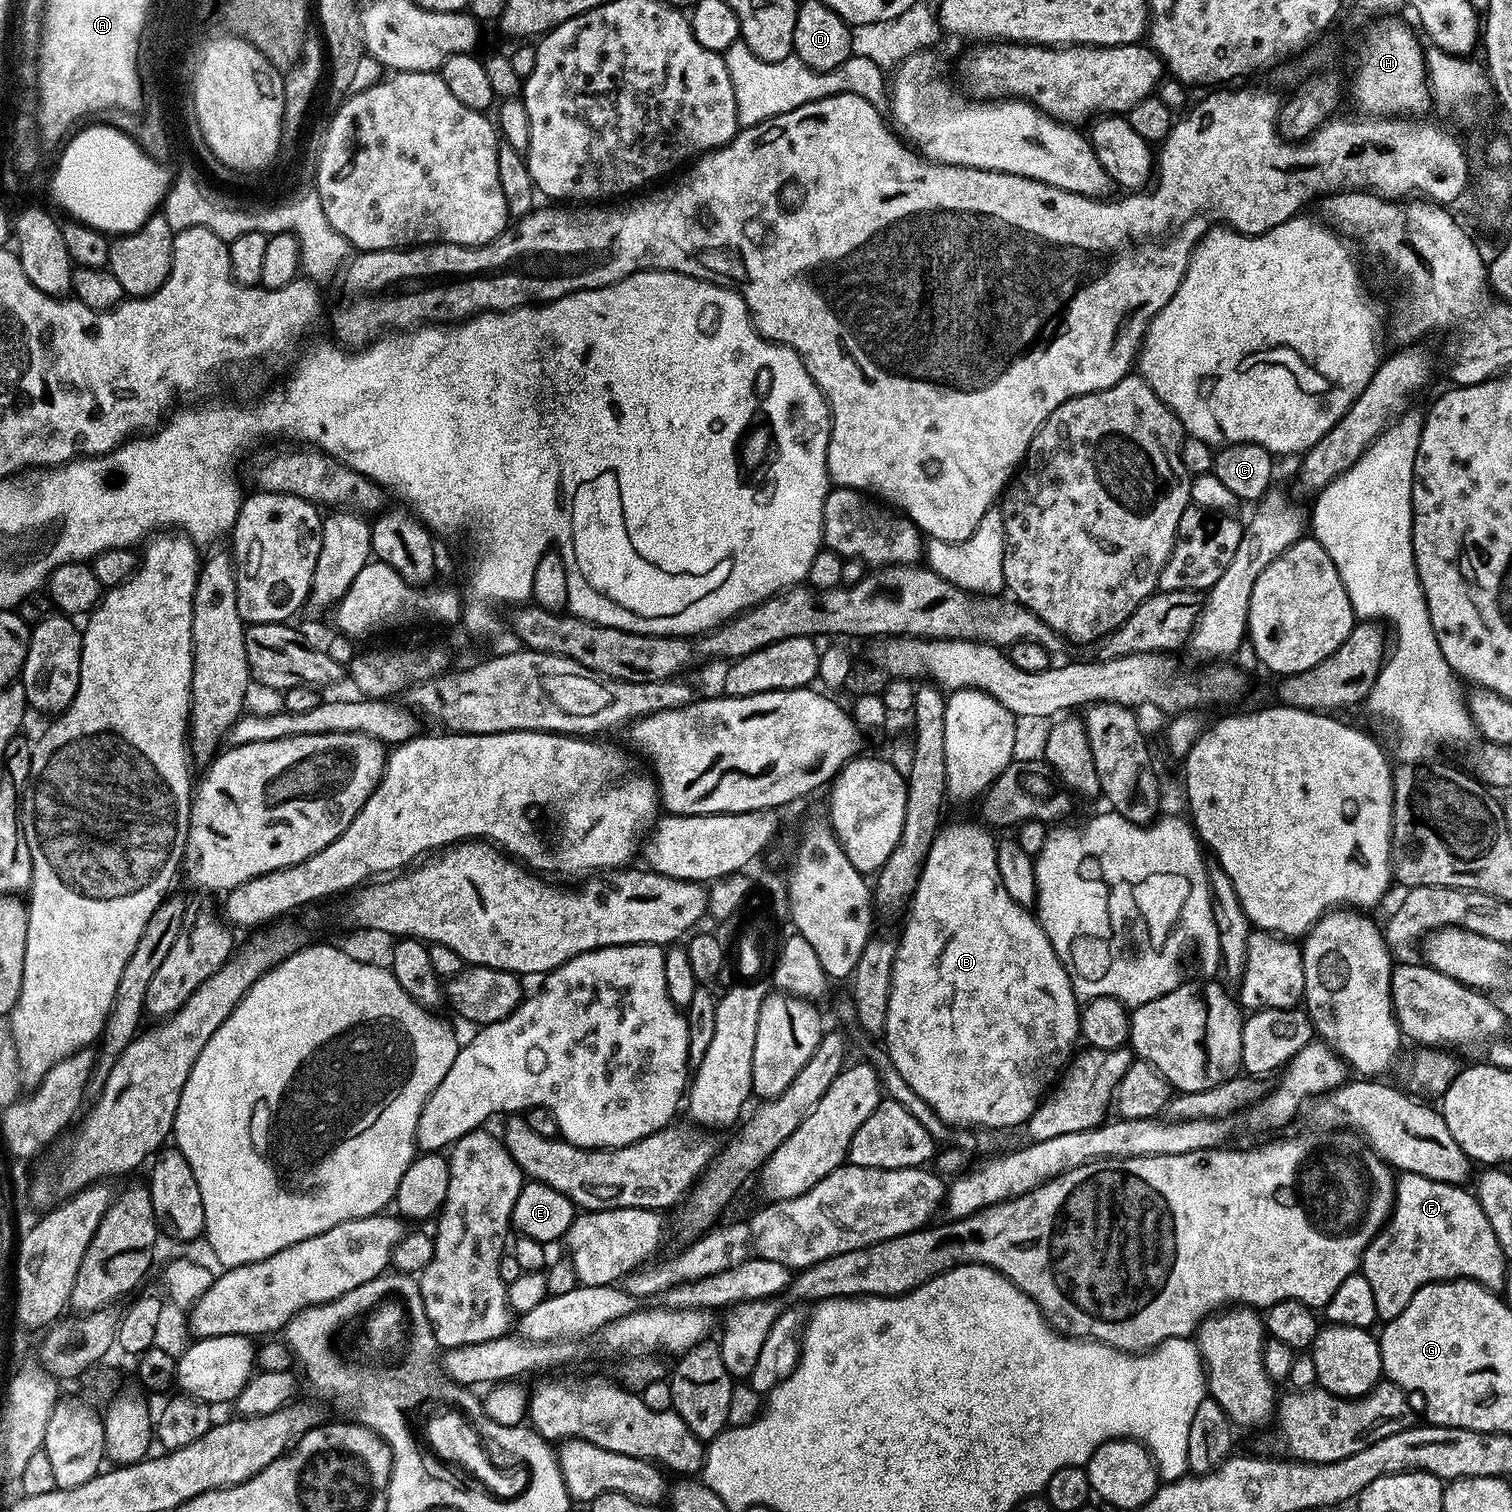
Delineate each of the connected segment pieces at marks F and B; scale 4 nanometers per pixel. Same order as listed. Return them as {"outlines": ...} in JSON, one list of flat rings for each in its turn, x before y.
{"outlines":[[[1401,1172,1395,1177,1392,1210,1384,1227,1366,1246,1359,1267,1366,1282,1370,1282,1376,1314,1381,1321,1387,1322,1402,1314,1402,1310,1406,1310,1406,1302,1414,1298,1419,1288,1439,1280,1473,1280,1493,1290,1503,1289,1504,1278,1510,1268,1509,1261,1505,1260,1502,1246,1498,1246,1498,1238,1494,1238,1494,1230,1486,1214,1482,1214,1475,1195,1466,1189,1459,1184,1422,1178,1422,1174]],[[983,823,948,824,937,832,930,846,930,854,924,863,916,892,907,905,908,921,904,924,904,933,898,936,896,961,890,986,890,1010,886,1014,886,1026,882,1033,888,1039,888,1056,896,1067,904,1084,925,1104,940,1120,948,1124,961,1124,964,1128,984,1128,983,1130,1005,1130,1024,1126,1034,1114,1040,1101,1057,1083,1066,1065,1074,1055,1074,1049,1080,1036,1080,1009,1072,989,1072,979,1058,958,1050,938,1046,938,1044,927,1025,905,1014,902,998,878,998,858,996,857,997,837,992,837]]]}

